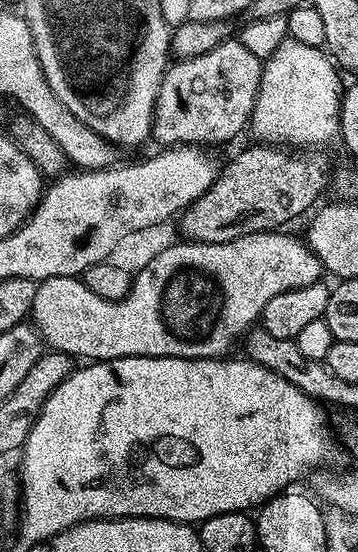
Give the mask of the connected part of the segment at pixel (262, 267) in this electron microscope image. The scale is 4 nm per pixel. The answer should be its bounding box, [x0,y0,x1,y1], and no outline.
[32,231,322,362]

